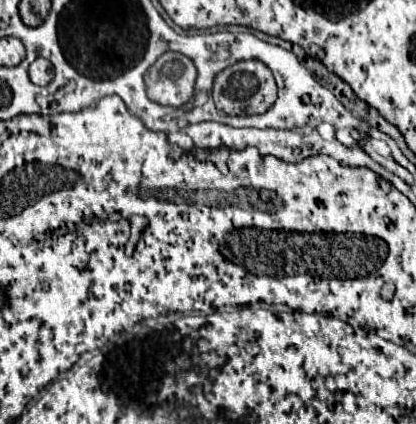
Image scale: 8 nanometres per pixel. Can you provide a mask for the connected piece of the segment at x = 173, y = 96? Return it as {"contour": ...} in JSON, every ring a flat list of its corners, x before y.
{"contour":[[167,51,145,73,147,97,159,105,181,107,193,97,197,69,183,53]]}

